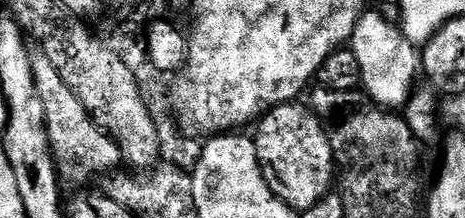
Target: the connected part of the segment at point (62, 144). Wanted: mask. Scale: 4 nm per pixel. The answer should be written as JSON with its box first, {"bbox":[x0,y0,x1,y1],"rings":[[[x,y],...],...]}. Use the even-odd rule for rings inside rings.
{"bbox":[30,53,124,186],"rings":[[[30,53],[30,64],[34,72],[36,99],[44,113],[48,149],[60,183],[81,186],[95,174],[103,176],[120,167],[124,159],[116,141],[94,124],[84,104],[63,84],[50,53],[38,53]]]}

